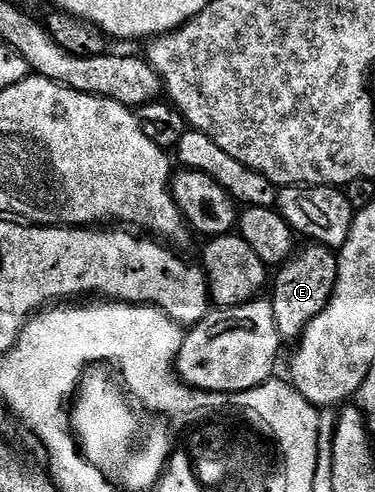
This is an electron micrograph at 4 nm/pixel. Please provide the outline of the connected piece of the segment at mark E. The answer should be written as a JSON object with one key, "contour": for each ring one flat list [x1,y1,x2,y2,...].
{"contour":[[308,243,305,246,305,249,303,247,297,248,292,256,275,270,274,280,270,285,270,293,272,289,270,300,274,307,274,323,278,323,278,331,285,342,295,342,299,339,306,331,308,324,325,309,329,299,332,298,332,292,338,279,339,256,329,249,327,245]]}

